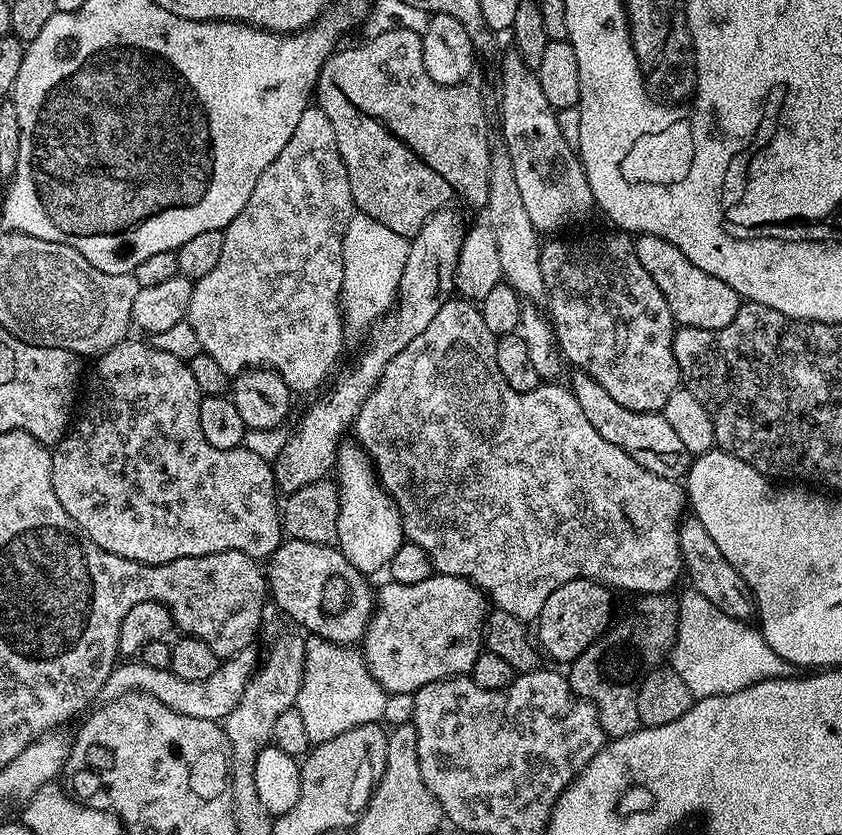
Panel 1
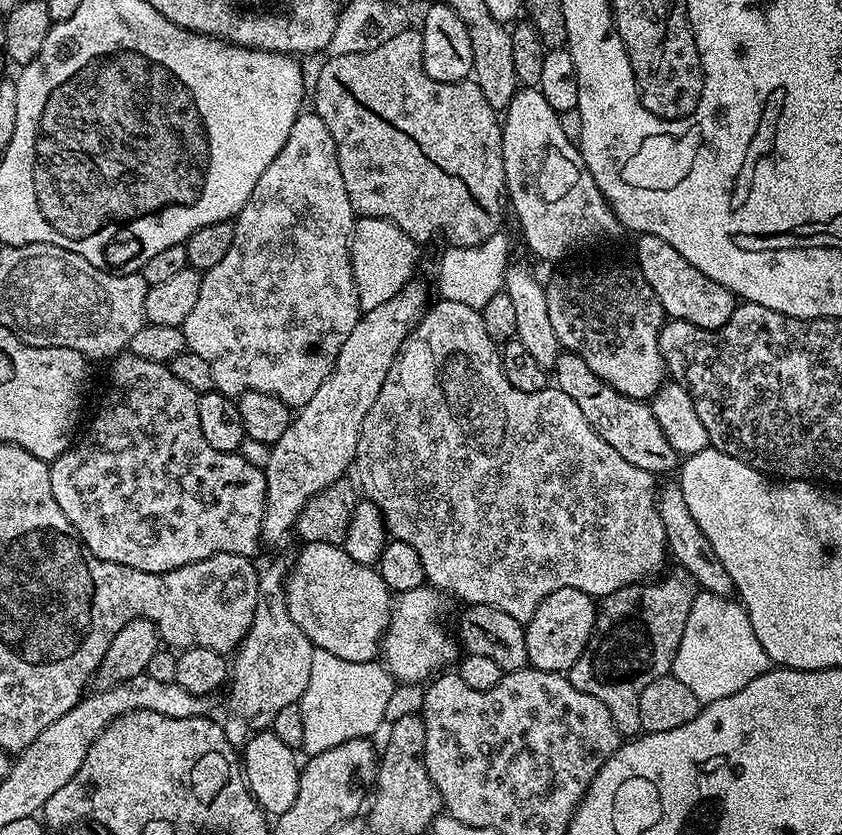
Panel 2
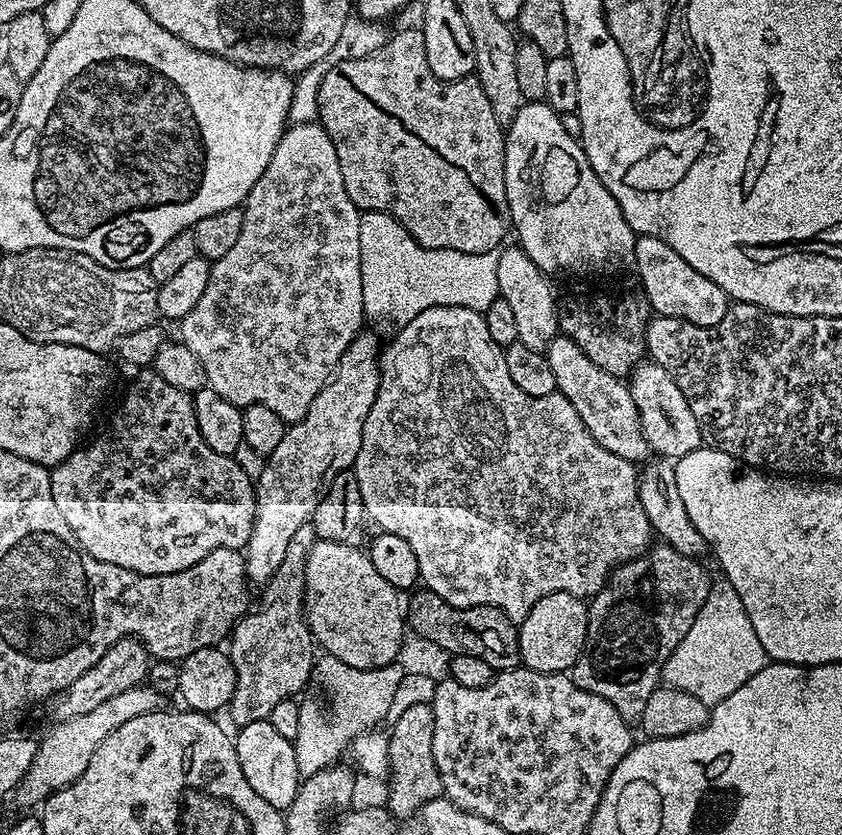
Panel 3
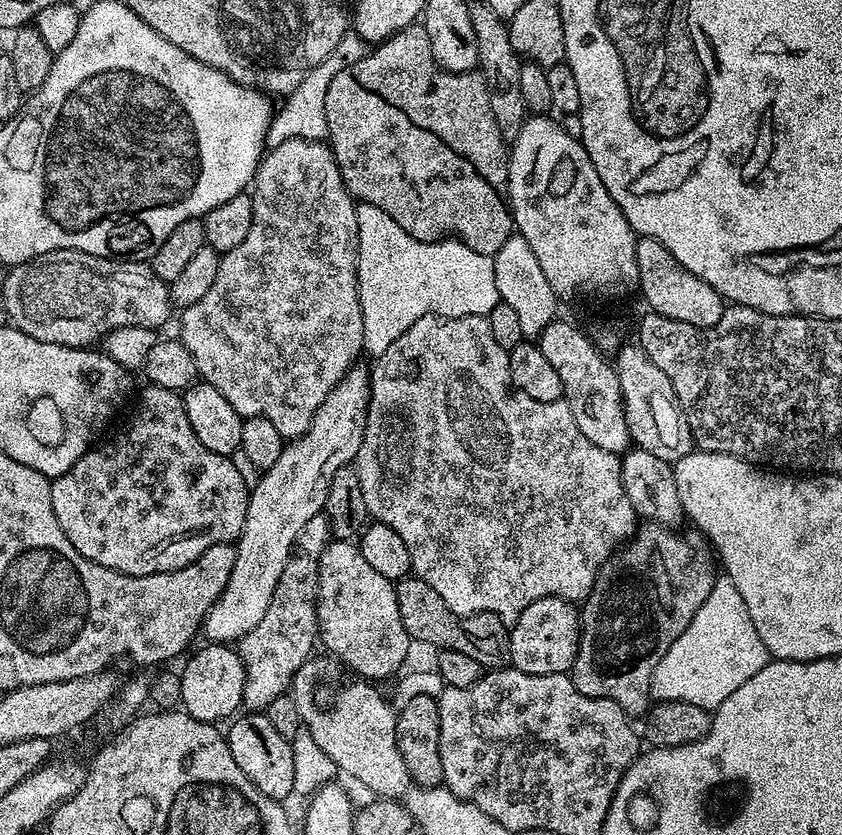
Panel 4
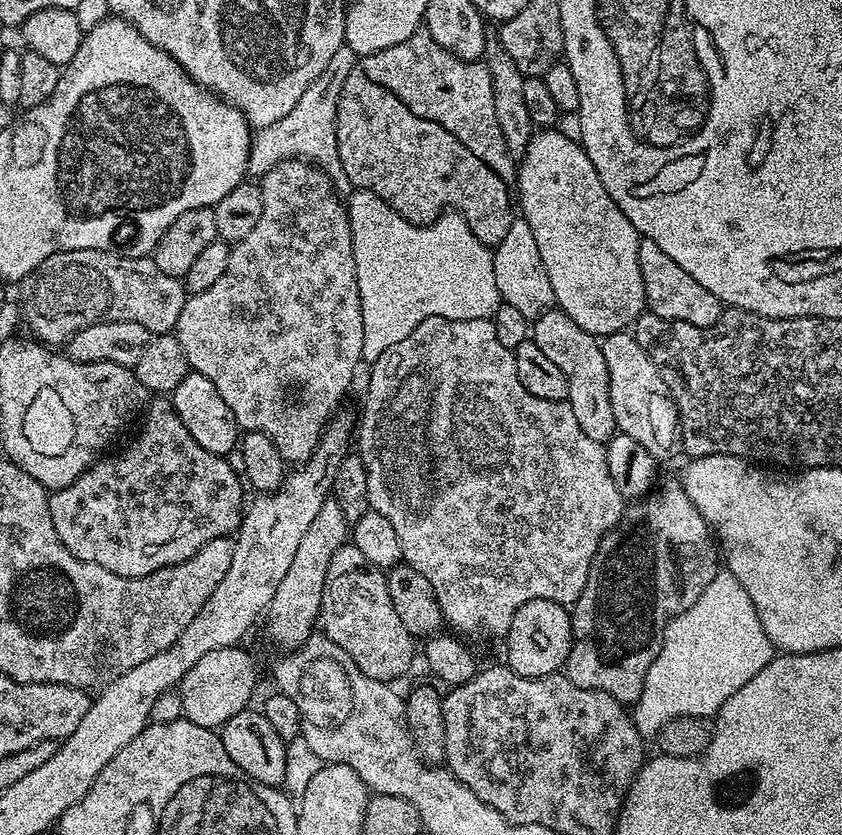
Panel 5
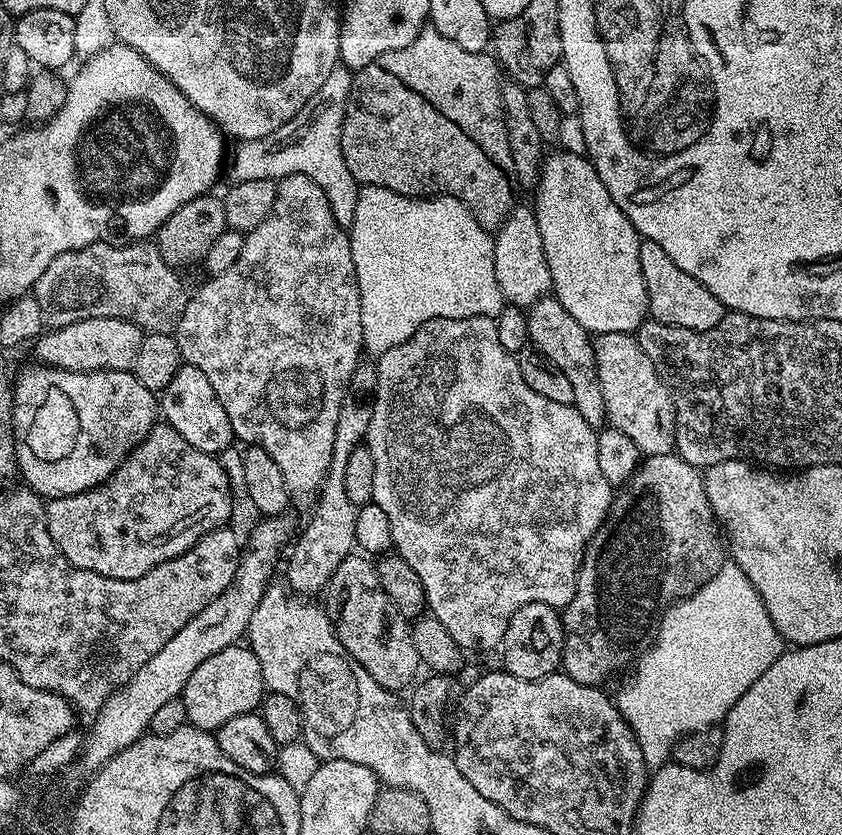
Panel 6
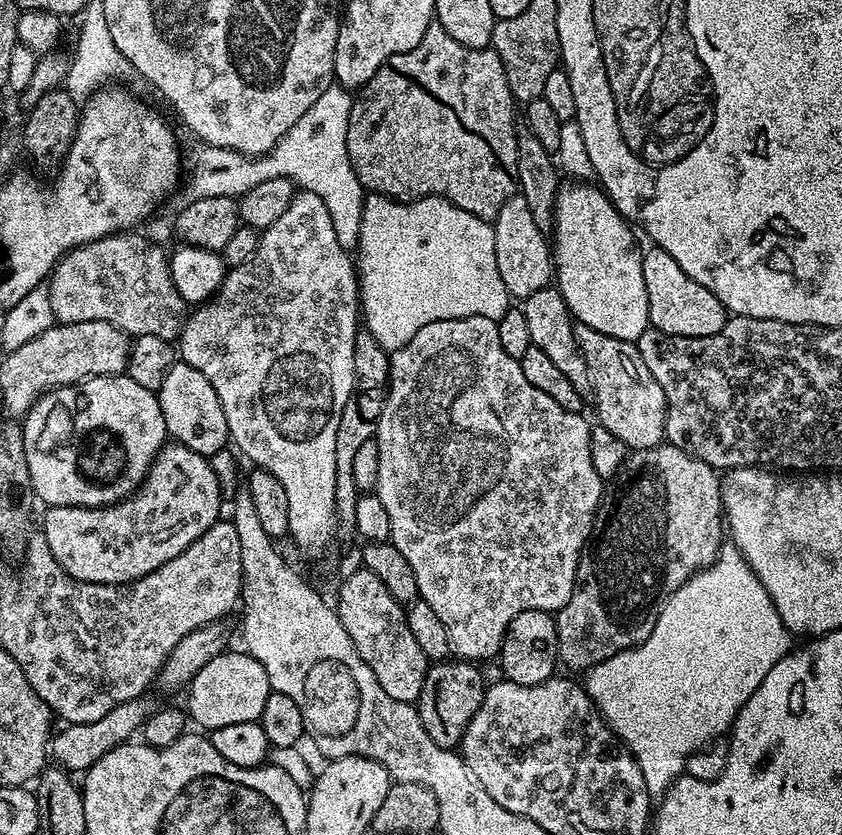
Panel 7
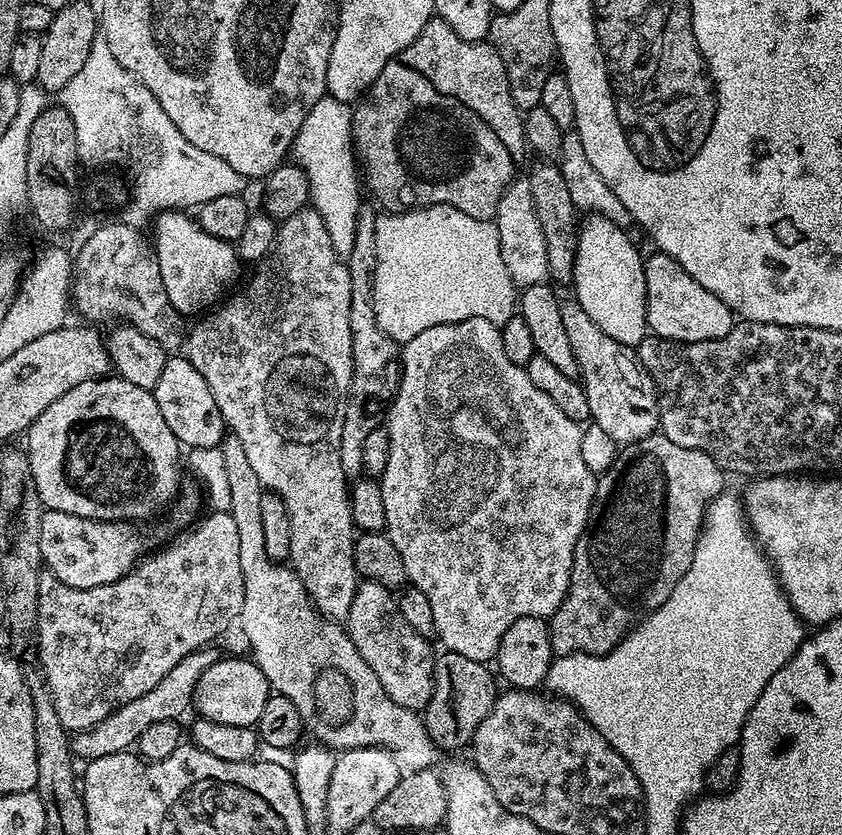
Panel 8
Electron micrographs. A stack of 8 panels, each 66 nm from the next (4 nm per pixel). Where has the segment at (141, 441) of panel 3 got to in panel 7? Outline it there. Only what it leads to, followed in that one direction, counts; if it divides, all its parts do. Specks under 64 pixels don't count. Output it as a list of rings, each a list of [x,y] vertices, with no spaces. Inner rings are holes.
[[[168,442],[148,467],[143,484],[131,496],[117,504],[107,504],[105,508],[45,507],[42,534],[46,538],[46,546],[50,546],[50,554],[54,554],[58,566],[62,566],[66,574],[82,582],[129,584],[158,570],[158,566],[170,562],[170,558],[178,558],[186,546],[202,538],[202,534],[206,534],[206,530],[221,519],[220,500],[222,493],[218,474],[214,474],[211,459],[181,444]]]

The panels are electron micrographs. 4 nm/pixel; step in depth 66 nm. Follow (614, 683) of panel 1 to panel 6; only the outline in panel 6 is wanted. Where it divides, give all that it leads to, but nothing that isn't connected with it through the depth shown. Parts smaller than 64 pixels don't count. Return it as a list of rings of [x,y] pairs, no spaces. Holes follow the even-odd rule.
[[[675,454],[644,456],[636,473],[613,495],[608,517],[590,538],[578,570],[574,598],[562,610],[562,671],[579,684],[603,685],[624,667],[635,665],[656,639],[656,629],[671,605],[692,596],[726,562],[726,540],[706,498],[701,469]]]

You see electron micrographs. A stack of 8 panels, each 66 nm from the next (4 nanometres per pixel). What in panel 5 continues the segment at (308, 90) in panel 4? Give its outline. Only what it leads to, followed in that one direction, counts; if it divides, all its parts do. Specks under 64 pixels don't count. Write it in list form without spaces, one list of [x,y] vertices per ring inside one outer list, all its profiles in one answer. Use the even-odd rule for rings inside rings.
[[[347,45],[338,48],[338,54],[330,58],[330,66],[317,80],[306,86],[306,94],[298,98],[298,106],[286,114],[274,126],[259,129],[253,135],[252,148],[248,152],[248,172],[259,178],[268,173],[283,160],[306,160],[323,170],[332,180],[337,193],[349,191],[346,170],[342,170],[342,158],[338,154],[338,138],[336,137],[336,115],[338,114],[338,98],[344,85],[346,74],[353,68],[357,57]]]

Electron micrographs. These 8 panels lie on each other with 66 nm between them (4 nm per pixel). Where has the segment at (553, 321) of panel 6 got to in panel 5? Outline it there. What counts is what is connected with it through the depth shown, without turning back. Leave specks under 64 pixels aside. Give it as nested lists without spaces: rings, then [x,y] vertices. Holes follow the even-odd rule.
[[[553,306],[540,316],[535,317],[530,324],[530,338],[555,362],[558,370],[566,374],[568,379],[568,405],[574,410],[574,418],[578,418],[578,426],[590,438],[607,442],[616,435],[618,429],[614,422],[614,410],[610,406],[610,378],[606,370],[606,358],[602,358],[601,341],[591,336],[574,318],[570,318],[559,308]]]

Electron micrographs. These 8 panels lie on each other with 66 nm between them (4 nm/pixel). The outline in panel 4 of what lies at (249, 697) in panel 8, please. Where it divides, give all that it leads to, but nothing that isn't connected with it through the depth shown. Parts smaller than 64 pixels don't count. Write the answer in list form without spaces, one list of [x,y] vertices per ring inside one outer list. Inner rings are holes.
[[[211,642],[205,643],[203,646],[205,648],[198,649],[196,653],[193,651],[183,661],[183,663],[185,662],[184,668],[179,669],[182,682],[180,702],[183,711],[188,715],[207,724],[216,724],[221,722],[220,720],[227,721],[233,714],[241,711],[246,686],[246,670],[242,666],[240,653],[235,647]]]

